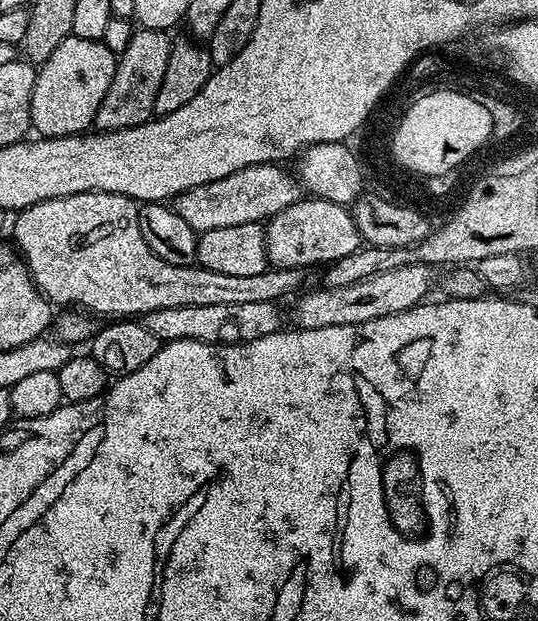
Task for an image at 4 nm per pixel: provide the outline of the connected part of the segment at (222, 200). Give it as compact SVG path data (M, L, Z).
M278 164L249 166L240 172L232 172L232 176L224 176L224 180L212 180L208 184L188 188L173 199L174 211L184 216L184 221L196 232L233 228L236 224L265 223L276 216L276 212L296 204L304 194L297 177L282 169L286 168Z

